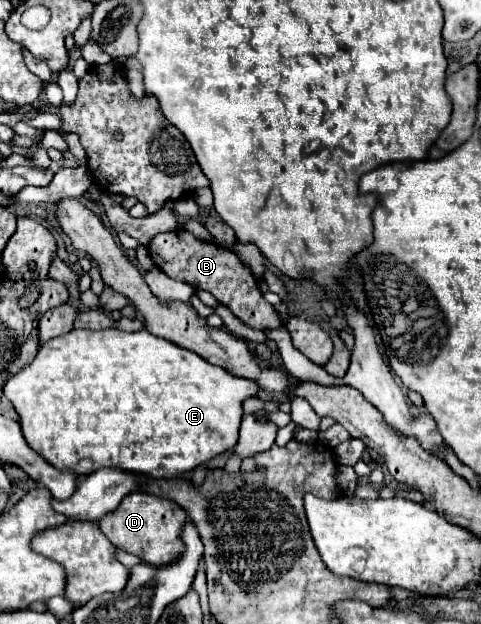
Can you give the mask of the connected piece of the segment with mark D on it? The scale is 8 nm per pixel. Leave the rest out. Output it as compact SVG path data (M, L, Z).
M146 492L128 494L114 512L108 512L100 518L102 532L114 546L136 554L144 564L152 566L172 564L172 560L180 558L180 554L184 552L182 528L186 520L188 514L176 502Z

